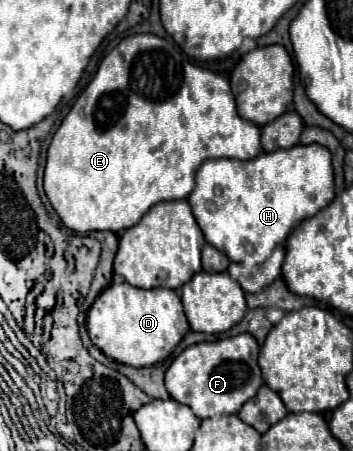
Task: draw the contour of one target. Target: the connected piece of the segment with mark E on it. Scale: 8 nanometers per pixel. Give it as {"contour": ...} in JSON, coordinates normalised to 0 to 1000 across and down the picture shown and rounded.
{"contour":[[[402,73],[402,78],[368,78],[357,86],[346,86],[329,109],[317,109],[289,140],[278,144],[278,157],[266,166],[266,175],[255,180],[255,188],[227,206],[227,215],[215,220],[210,237],[198,242],[198,251],[187,255],[187,264],[176,268],[176,277],[164,282],[164,290],[147,304],[147,317],[136,326],[136,353],[130,353],[130,379],[125,379],[125,419],[130,419],[130,437],[142,441],[153,468],[164,472],[164,481],[176,486],[176,494],[227,521],[261,517],[261,512],[317,512],[317,517],[346,517],[368,503],[380,503],[402,477],[436,459],[442,450],[459,446],[499,446],[499,441],[527,441],[544,428],[550,415],[550,388],[555,375],[584,357],[584,353],[680,353],[680,357],[703,357],[720,353],[725,344],[737,344],[742,335],[737,315],[739,290],[731,277],[703,273],[691,264],[680,264],[680,255],[669,251],[669,228],[663,228],[663,211],[646,197],[646,180],[618,166],[601,162],[589,153],[572,153],[561,144],[550,144],[516,113],[510,104],[499,104],[499,95],[482,95],[448,78],[431,73]]]}

